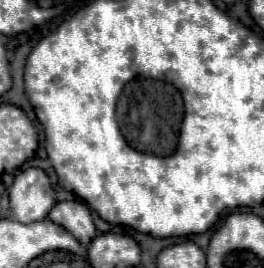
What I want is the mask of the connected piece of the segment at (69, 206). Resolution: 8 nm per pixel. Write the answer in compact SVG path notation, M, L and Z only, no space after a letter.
M79 200L57 202L49 212L49 220L53 220L55 224L59 224L67 232L71 232L75 238L79 238L79 242L83 242L83 246L87 246L97 236L91 212Z

